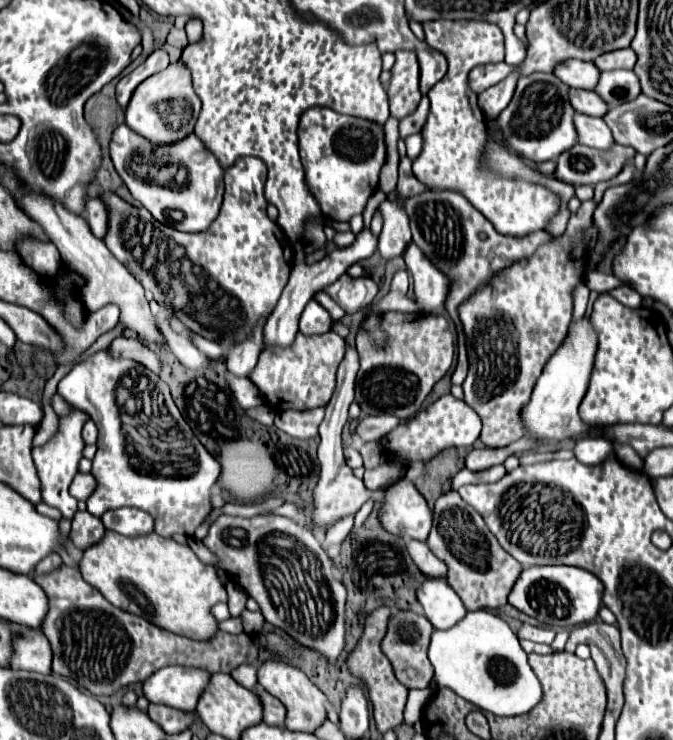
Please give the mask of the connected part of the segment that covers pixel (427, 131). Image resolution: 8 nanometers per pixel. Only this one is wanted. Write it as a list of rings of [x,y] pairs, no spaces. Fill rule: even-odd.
[[[428,20],[422,26],[428,46],[446,56],[448,74],[430,90],[430,114],[422,128],[422,154],[412,164],[414,176],[432,190],[460,192],[504,236],[522,238],[546,230],[560,212],[560,196],[524,178],[502,176],[484,164],[488,144],[486,118],[478,106],[477,94],[468,88],[468,74],[474,66],[504,60],[500,28],[486,20]]]

